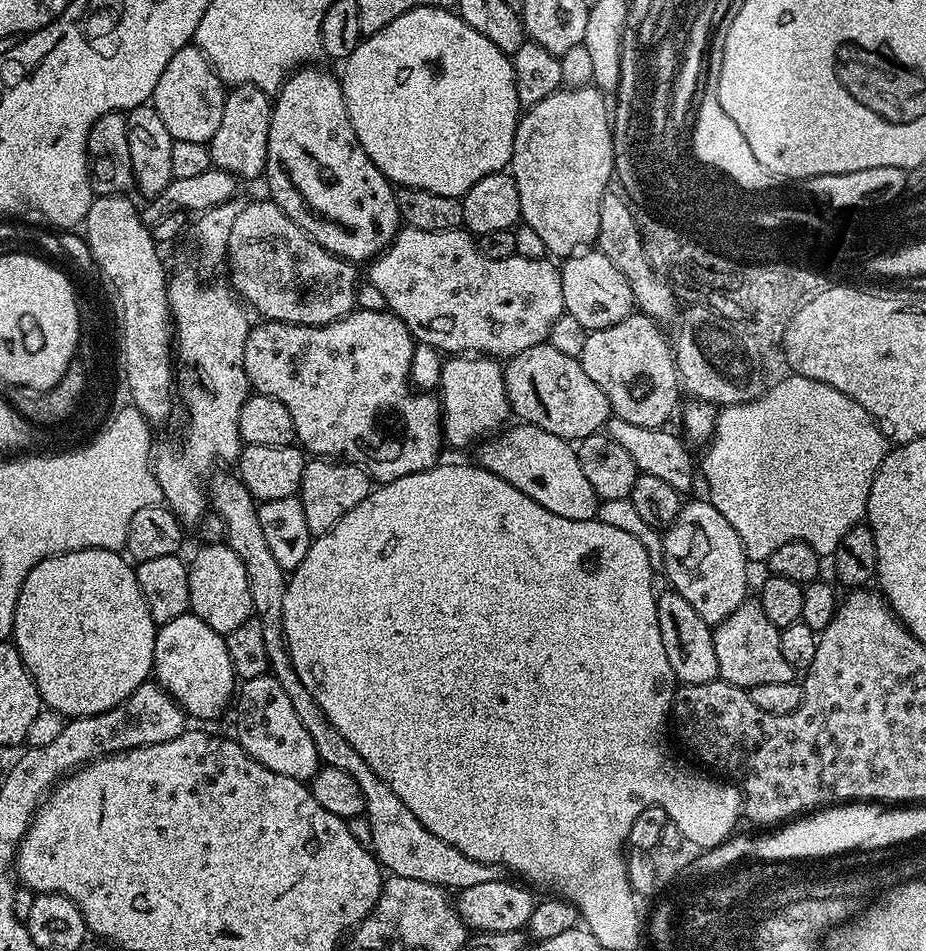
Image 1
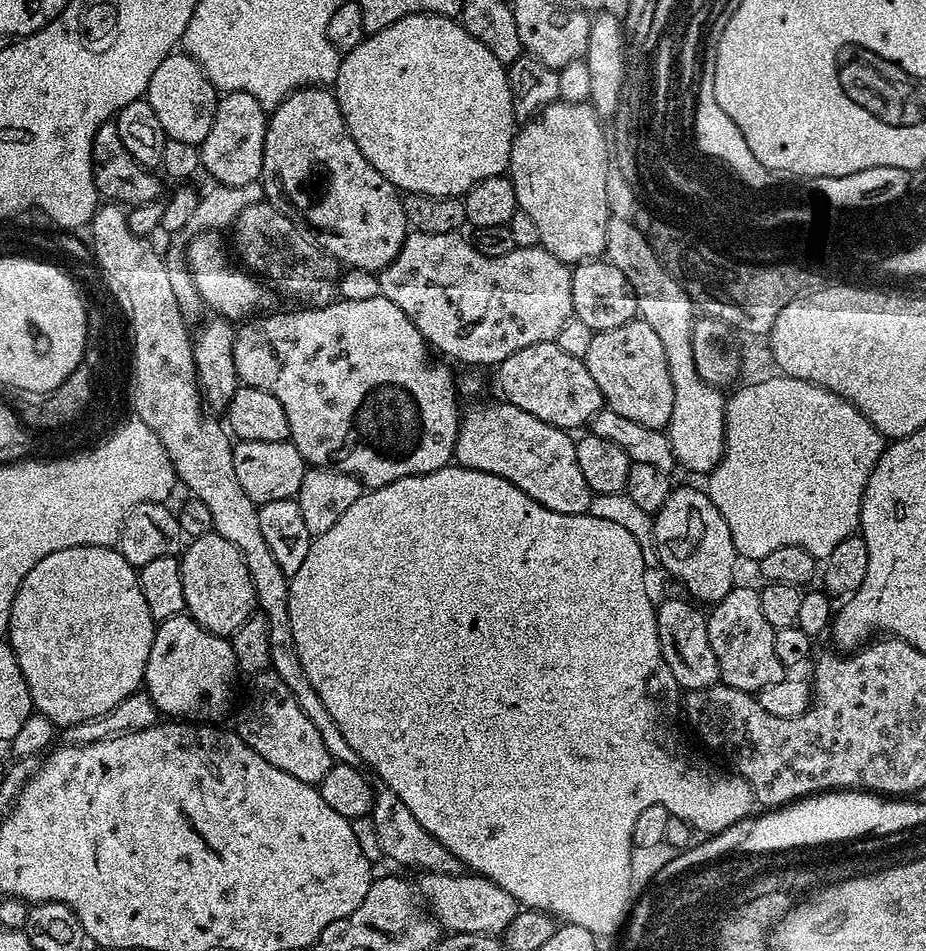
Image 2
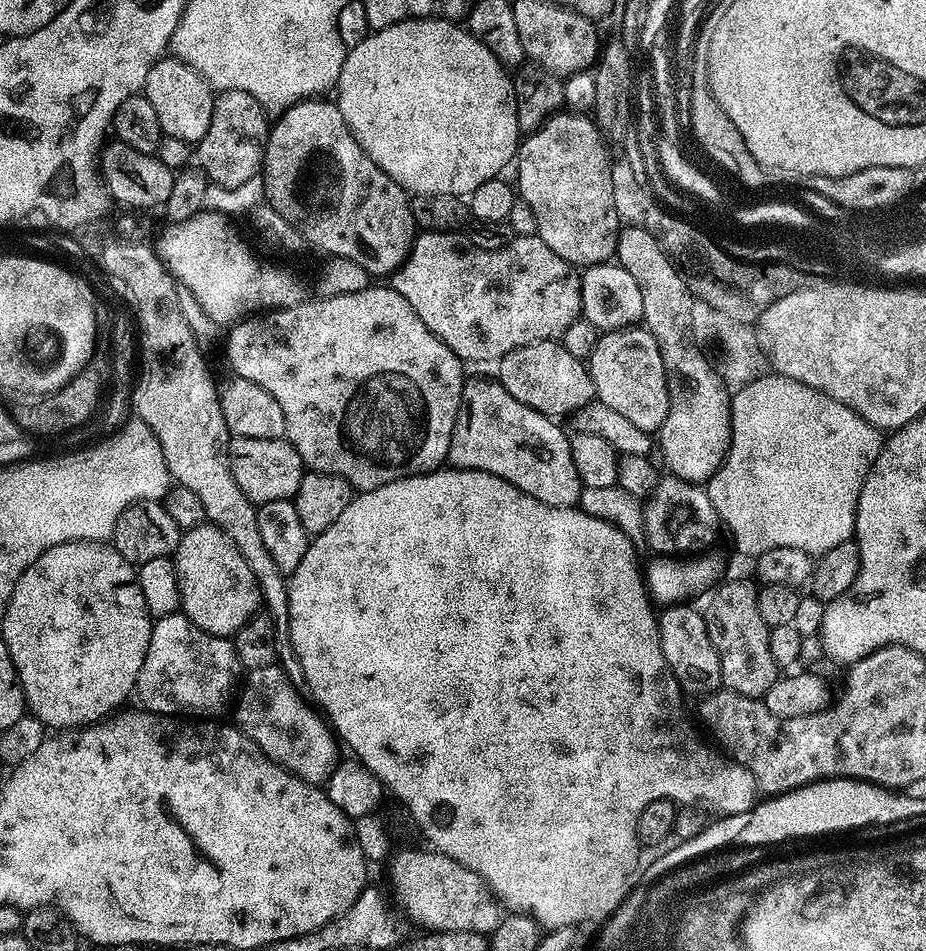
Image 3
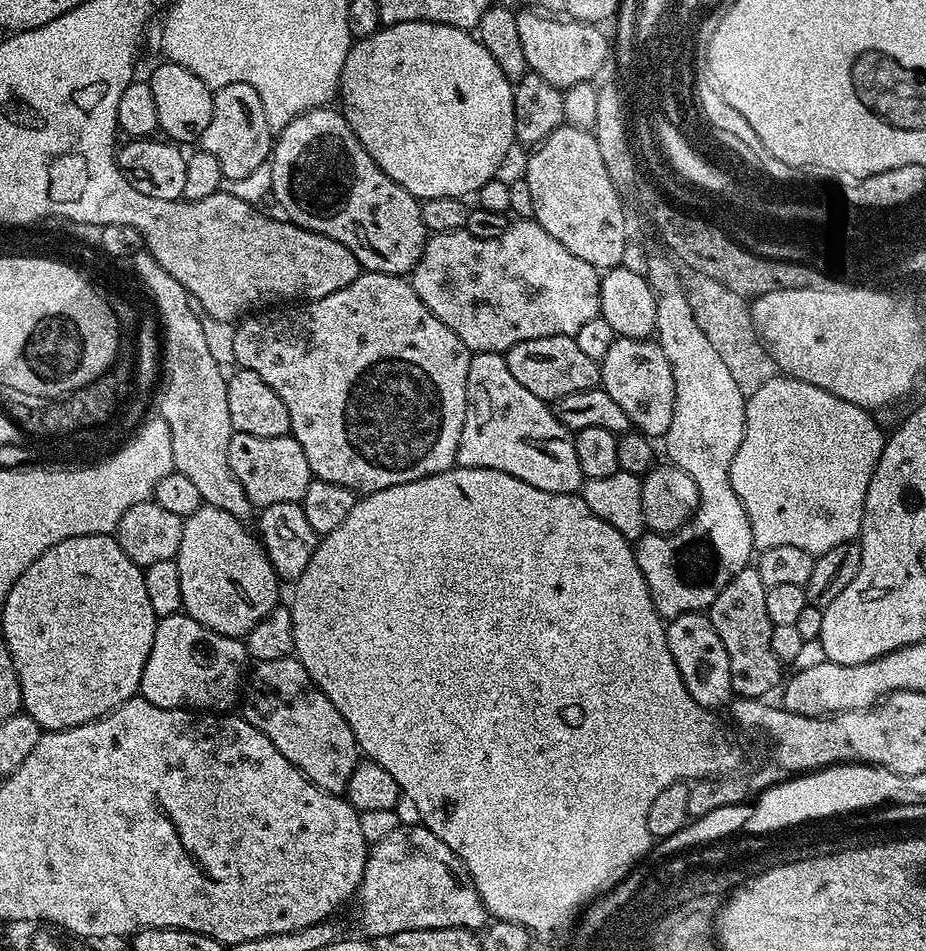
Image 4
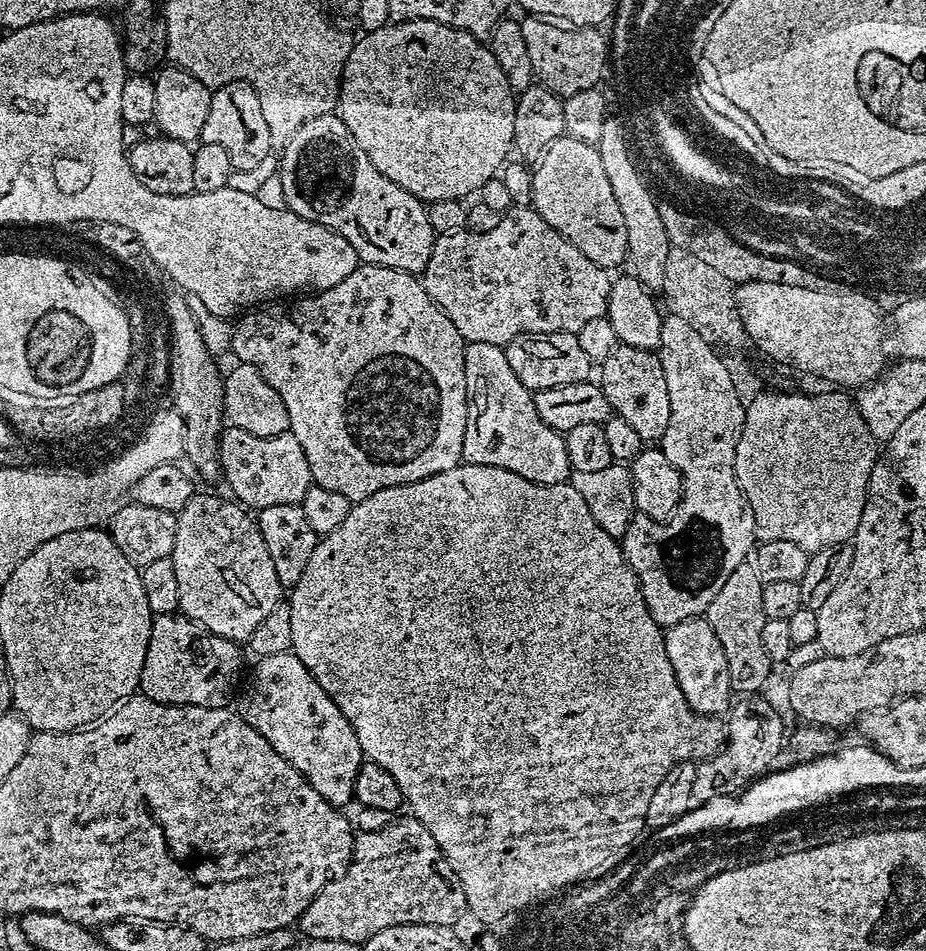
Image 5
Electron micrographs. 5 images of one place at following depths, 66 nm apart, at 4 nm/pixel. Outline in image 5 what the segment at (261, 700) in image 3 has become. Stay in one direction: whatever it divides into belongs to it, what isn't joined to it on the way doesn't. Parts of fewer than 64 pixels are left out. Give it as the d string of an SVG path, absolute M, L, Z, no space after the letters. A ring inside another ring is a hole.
M295 652L261 656L255 663L238 696L241 718L254 726L286 762L293 764L326 802L339 809L343 809L344 804L351 805L356 795L358 770L366 757L346 714L342 714L330 694L318 686L314 674L302 666Z

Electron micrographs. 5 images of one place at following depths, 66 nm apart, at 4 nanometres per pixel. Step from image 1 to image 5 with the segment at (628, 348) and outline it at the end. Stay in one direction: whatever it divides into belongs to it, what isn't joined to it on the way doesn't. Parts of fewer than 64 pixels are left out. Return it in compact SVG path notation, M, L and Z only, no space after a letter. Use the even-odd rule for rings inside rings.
M620 344L599 365L598 376L599 372L598 380L604 389L604 397L608 399L609 409L615 415L626 418L626 422L630 422L630 426L634 426L634 434L638 434L641 441L663 441L666 426L670 426L670 393L666 390L666 374L659 355L655 351L647 352L629 344Z

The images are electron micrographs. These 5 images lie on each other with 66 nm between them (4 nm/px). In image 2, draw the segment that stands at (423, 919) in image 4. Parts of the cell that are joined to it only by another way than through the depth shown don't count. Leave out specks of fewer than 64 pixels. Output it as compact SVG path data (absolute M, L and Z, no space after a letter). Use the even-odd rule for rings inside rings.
M425 871L418 883L418 892L426 901L427 907L436 917L441 929L449 933L469 932L470 934L503 934L506 926L514 922L518 905L514 897L506 894L502 886L484 876L464 874L456 876L455 871L435 872Z

